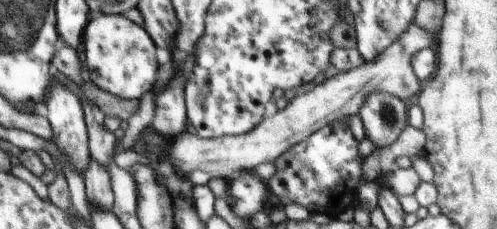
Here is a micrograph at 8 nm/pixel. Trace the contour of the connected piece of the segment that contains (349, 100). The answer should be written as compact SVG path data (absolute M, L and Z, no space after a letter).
M412 22L400 34L400 38L378 54L372 62L364 62L362 66L348 72L339 72L333 78L314 86L312 91L308 90L295 96L284 109L272 116L264 117L263 122L246 134L206 138L186 131L168 140L156 134L156 131L142 132L141 138L144 140L146 152L159 161L170 162L172 166L186 173L202 170L214 174L214 177L232 180L235 175L243 171L254 171L254 168L260 164L278 160L286 150L290 150L299 142L306 141L311 134L324 126L342 121L347 115L357 114L362 104L366 102L366 98L374 92L388 92L409 103L409 99L420 90L420 80L412 68L412 56L425 48L435 48L436 40L437 38L434 38L428 30L422 30Z

